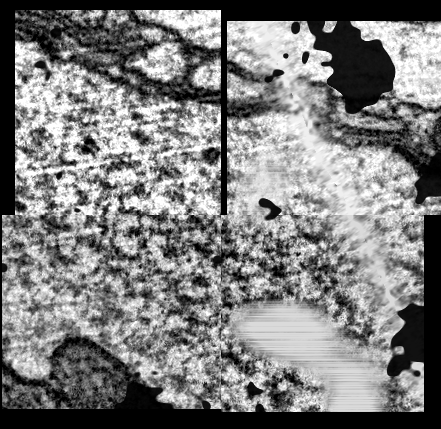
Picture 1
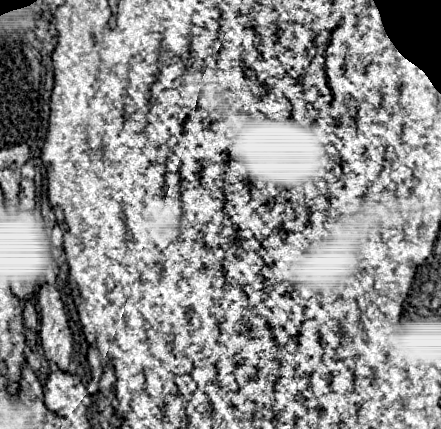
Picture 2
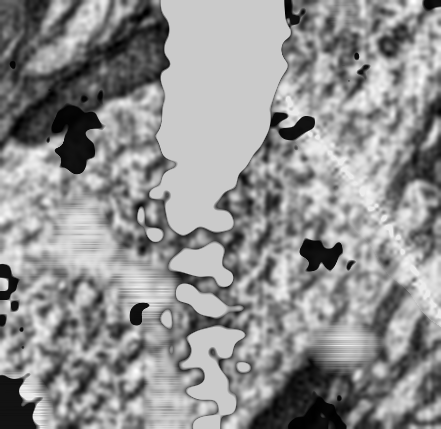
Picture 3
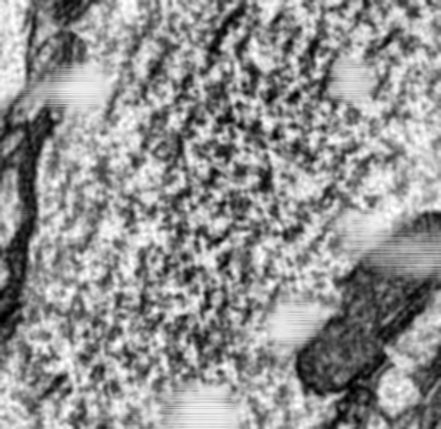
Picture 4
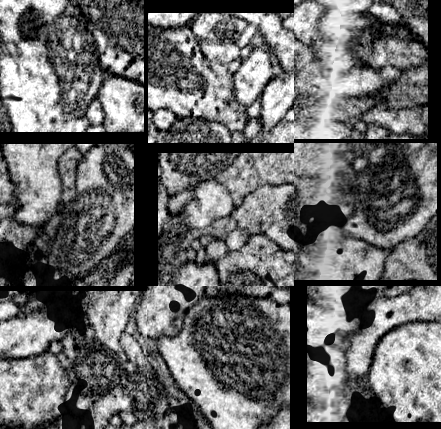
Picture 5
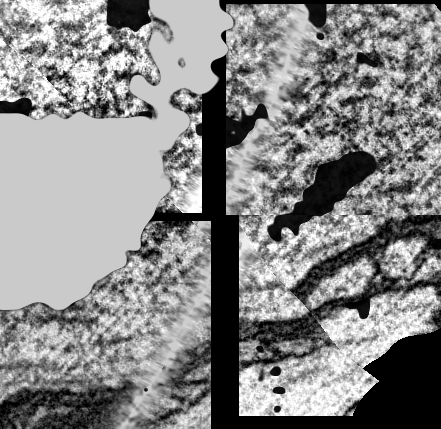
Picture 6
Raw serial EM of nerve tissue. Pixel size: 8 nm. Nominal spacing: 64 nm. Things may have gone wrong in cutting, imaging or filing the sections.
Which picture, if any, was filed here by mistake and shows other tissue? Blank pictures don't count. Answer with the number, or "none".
5

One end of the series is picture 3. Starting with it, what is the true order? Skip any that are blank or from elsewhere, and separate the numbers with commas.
3, 2, 4, 6, 1

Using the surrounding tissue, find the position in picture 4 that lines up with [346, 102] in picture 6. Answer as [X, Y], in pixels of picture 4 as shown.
[155, 346]

